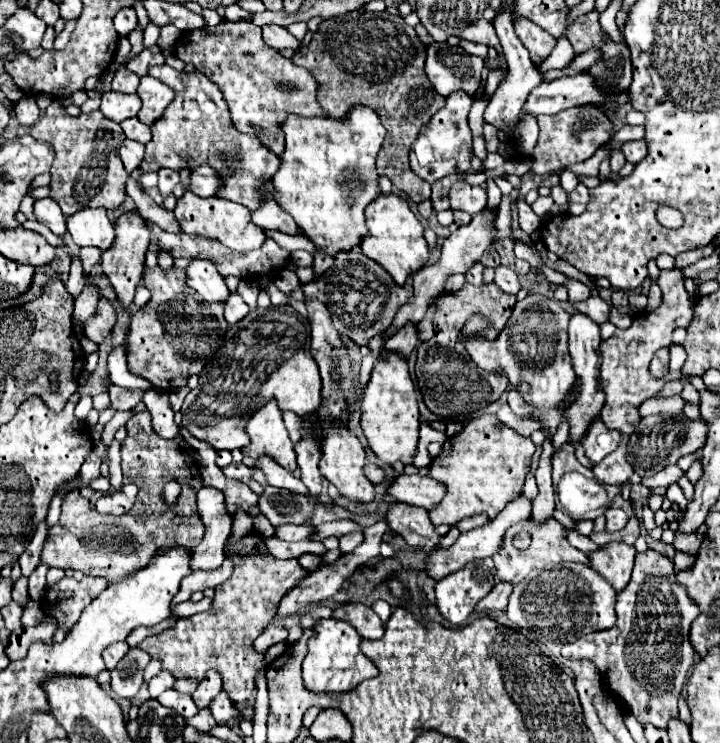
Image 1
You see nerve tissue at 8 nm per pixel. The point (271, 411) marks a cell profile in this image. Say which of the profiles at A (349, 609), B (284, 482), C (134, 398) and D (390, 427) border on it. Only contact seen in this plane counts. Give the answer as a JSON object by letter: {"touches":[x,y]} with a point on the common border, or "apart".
{"A":"apart","B":{"touches":[276,462]},"C":"apart","D":"apart"}

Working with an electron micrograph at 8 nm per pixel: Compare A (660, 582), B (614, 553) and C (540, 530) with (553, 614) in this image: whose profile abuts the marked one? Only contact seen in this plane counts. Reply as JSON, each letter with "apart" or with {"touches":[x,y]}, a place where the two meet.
{"A":{"touches":[600,630]},"B":{"touches":[603,578]},"C":{"touches":[521,581]}}

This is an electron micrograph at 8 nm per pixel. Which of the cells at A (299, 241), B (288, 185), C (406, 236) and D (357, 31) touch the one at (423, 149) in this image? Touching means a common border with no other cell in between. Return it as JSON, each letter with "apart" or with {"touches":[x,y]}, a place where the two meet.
{"A":"apart","B":"apart","C":"apart","D":{"touches":[414,142]}}

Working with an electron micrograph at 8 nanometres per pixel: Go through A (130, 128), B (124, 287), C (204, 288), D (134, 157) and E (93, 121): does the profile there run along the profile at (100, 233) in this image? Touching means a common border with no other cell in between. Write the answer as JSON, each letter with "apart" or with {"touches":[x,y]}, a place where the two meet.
{"A":"apart","B":{"touches":[113,239]},"C":"apart","D":"apart","E":{"touches":[86,208]}}

